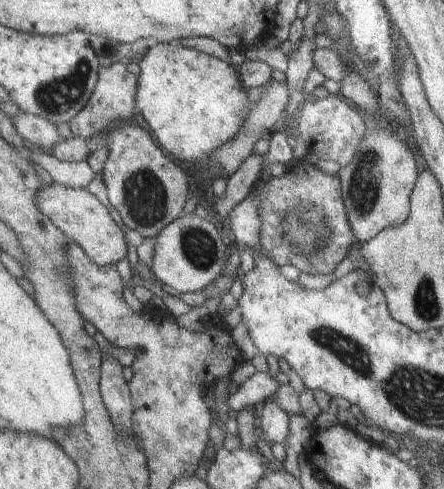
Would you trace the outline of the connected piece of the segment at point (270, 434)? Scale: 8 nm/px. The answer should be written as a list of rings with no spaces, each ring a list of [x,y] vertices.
[[[276,402],[264,404],[260,412],[260,429],[266,436],[266,442],[269,442],[271,452],[277,463],[282,464],[286,458],[286,452],[282,448],[282,443],[288,436],[288,415],[282,412]]]

